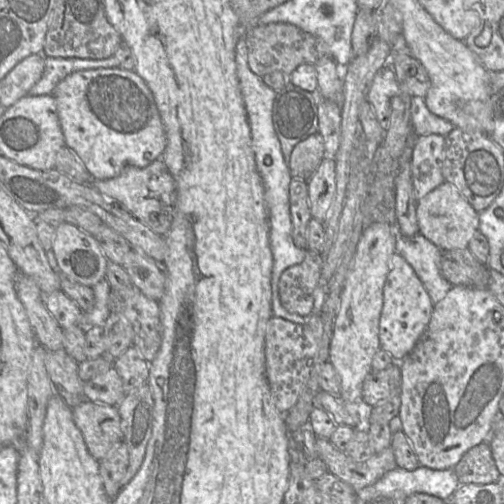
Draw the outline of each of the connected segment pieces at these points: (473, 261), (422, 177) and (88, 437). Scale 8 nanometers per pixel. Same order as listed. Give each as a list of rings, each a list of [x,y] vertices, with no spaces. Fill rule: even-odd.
[[[468,248],[443,251],[441,273],[453,286],[487,288],[489,269],[479,262]]]
[[[438,134],[417,136],[412,153],[414,196],[419,201],[445,182],[442,174],[445,137]]]
[[[85,399],[72,407],[72,415],[96,460],[103,459],[115,444],[123,441],[118,406]]]

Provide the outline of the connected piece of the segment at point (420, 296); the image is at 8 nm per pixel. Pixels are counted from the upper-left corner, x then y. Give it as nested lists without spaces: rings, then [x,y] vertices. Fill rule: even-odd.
[[[395,252],[390,259],[390,269],[383,289],[383,307],[379,323],[380,348],[389,353],[394,361],[402,361],[415,347],[426,331],[434,308],[425,287],[410,264]]]

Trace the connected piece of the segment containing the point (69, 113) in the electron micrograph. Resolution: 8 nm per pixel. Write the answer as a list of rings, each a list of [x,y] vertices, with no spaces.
[[[115,67],[76,71],[60,81],[52,94],[66,145],[85,165],[93,180],[110,179],[127,166],[143,168],[161,158],[167,144],[165,130],[151,90],[134,70]]]

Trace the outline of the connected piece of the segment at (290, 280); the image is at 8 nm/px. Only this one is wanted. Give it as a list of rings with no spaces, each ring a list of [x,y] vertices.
[[[307,250],[304,261],[284,270],[279,281],[279,298],[288,312],[300,316],[312,314],[314,290],[321,282],[323,262],[320,253]]]

